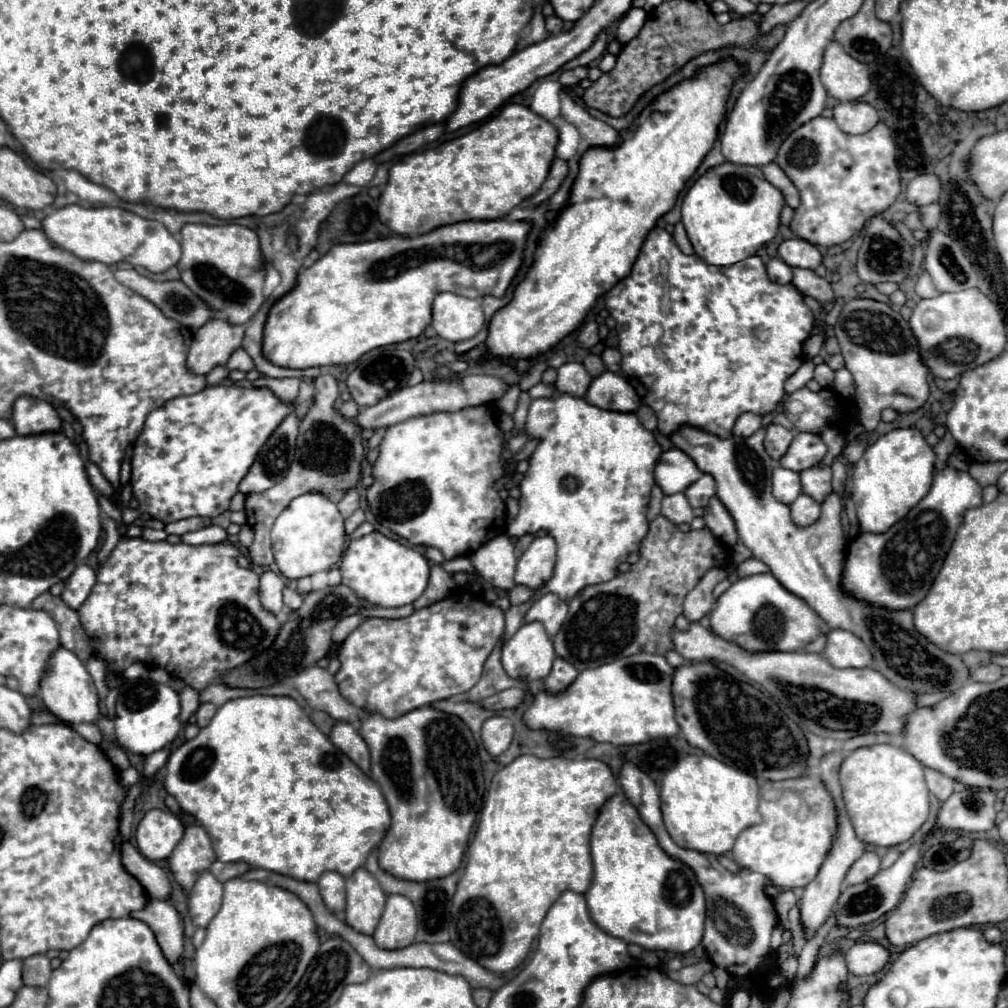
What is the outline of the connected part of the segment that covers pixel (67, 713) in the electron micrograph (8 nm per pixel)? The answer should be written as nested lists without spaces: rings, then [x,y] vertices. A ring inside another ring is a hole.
[[[58,649],[52,657],[50,657],[50,671],[46,673],[46,677],[40,683],[40,699],[44,701],[44,705],[48,707],[48,711],[58,717],[60,721],[74,725],[74,723],[98,723],[100,717],[100,707],[98,707],[98,693],[96,687],[92,683],[92,677],[86,671],[86,665],[72,653],[66,649]]]

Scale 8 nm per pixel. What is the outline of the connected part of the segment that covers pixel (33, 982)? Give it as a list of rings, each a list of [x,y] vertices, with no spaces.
[[[32,955],[24,959],[24,971],[22,971],[24,985],[46,987],[50,975],[52,975],[52,965],[46,955]]]

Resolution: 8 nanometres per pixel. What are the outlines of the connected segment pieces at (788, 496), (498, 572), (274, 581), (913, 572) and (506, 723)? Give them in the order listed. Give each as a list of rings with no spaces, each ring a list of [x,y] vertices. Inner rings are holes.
[[[784,467],[774,469],[772,485],[774,485],[774,497],[786,505],[790,505],[802,493],[800,473],[784,469]]]
[[[498,535],[492,541],[484,543],[478,551],[470,555],[470,561],[476,573],[496,589],[510,591],[516,585],[514,583],[516,555],[514,543],[510,541],[508,535]]]
[[[266,571],[260,577],[260,601],[268,611],[280,613],[282,609],[282,589],[284,589],[284,577],[274,571]]]
[[[944,467],[936,473],[930,493],[902,521],[892,525],[886,533],[860,533],[848,543],[846,575],[842,577],[844,589],[858,595],[858,599],[882,603],[882,607],[912,609],[924,599],[938,575],[964,511],[980,505],[982,487],[978,481],[972,479],[968,471]]]
[[[494,715],[484,721],[482,725],[482,743],[490,755],[502,755],[514,739],[514,725],[508,717]]]

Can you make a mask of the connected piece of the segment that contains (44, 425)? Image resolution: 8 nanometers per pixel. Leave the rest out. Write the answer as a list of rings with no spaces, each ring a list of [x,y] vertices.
[[[22,397],[14,403],[12,423],[18,435],[42,435],[46,431],[62,431],[62,419],[56,409],[42,399]]]

